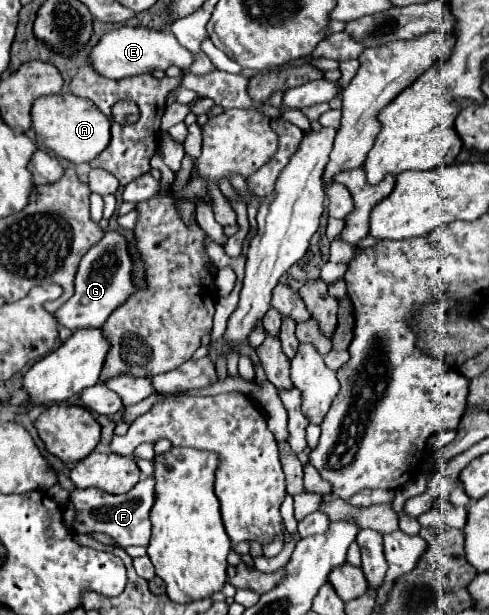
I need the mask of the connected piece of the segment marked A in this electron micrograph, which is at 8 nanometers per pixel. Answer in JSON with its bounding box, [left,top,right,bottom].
[32,91,110,165]

